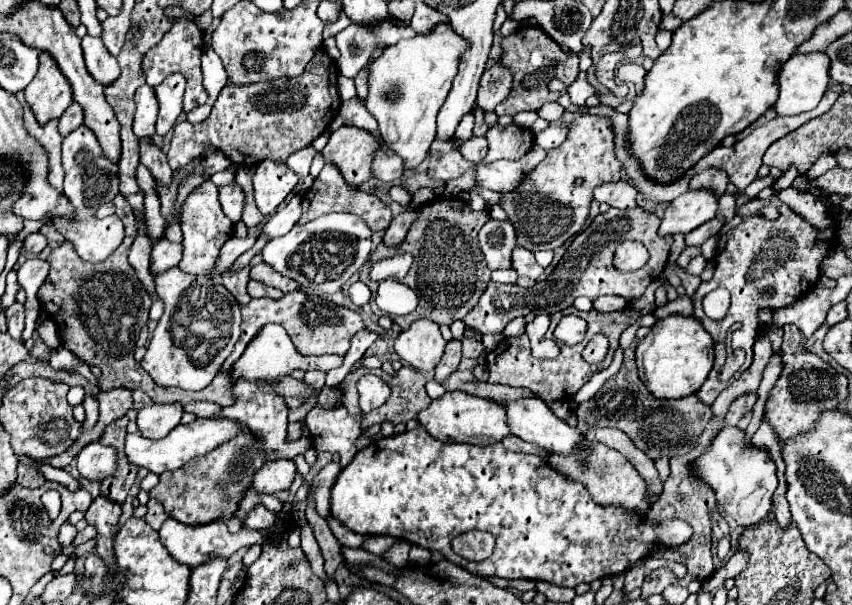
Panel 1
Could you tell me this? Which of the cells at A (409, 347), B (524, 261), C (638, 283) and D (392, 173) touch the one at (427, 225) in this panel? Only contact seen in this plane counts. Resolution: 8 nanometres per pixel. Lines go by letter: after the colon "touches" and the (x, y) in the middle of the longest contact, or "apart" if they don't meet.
A: touches (421, 319)
B: apart
C: touches (476, 304)
D: apart

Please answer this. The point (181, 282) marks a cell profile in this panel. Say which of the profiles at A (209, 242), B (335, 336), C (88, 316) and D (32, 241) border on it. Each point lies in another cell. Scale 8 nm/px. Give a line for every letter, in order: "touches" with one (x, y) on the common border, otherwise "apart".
A: touches (191, 274)
B: touches (237, 339)
C: touches (174, 387)
D: apart

